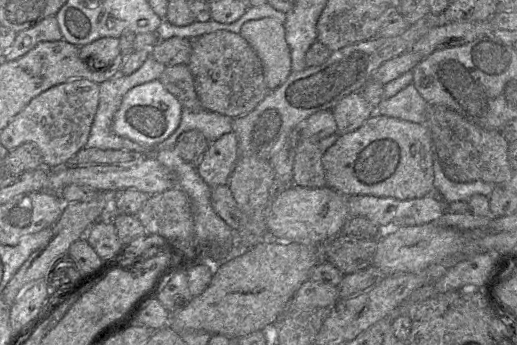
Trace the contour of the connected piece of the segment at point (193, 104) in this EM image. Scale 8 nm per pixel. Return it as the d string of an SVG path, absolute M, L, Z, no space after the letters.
M186 64L166 67L159 81L179 100L182 107L192 111L204 109L195 91L193 76Z

